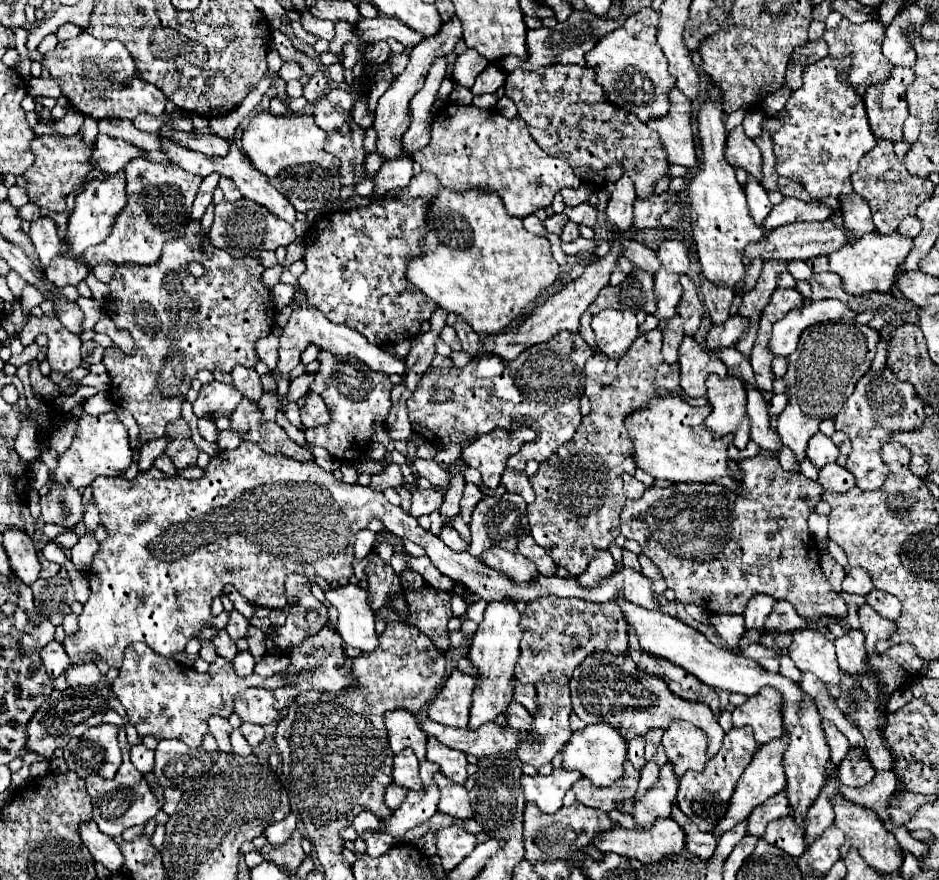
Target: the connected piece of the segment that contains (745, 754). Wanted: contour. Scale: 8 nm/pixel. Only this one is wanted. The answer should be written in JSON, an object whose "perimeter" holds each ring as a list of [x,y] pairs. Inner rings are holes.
{"perimeter":[[[750,726],[732,728],[724,736],[724,744],[720,748],[720,754],[716,758],[712,758],[702,772],[686,772],[686,776],[682,776],[680,786],[678,786],[678,796],[676,796],[678,808],[702,832],[710,832],[714,828],[714,824],[724,816],[726,804],[730,802],[730,796],[734,792],[734,784],[738,782],[738,776],[744,772],[744,768],[750,764],[756,748],[758,748],[758,744],[750,732]]]}

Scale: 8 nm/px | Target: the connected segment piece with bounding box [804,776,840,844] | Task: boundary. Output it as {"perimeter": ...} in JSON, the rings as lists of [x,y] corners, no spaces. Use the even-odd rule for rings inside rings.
{"perimeter":[[[834,776],[832,782],[828,782],[820,796],[816,798],[816,802],[808,808],[806,812],[806,844],[812,844],[816,838],[820,838],[824,834],[824,830],[834,822],[834,810],[832,810],[832,804],[830,804],[830,796],[838,796],[838,776]]]}

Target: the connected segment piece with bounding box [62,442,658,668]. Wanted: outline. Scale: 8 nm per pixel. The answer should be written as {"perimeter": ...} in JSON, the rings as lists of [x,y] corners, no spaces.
{"perimeter":[[[242,442],[236,450],[216,452],[216,454],[212,456],[212,460],[210,460],[210,466],[206,468],[206,474],[204,474],[200,480],[186,480],[186,478],[182,478],[182,476],[166,476],[164,472],[160,472],[160,470],[156,470],[156,468],[150,468],[148,472],[140,472],[134,480],[102,478],[102,476],[100,476],[98,480],[92,482],[92,488],[94,488],[94,496],[92,496],[92,498],[94,498],[96,506],[100,508],[102,524],[108,528],[108,538],[100,544],[100,550],[98,550],[98,554],[94,556],[92,568],[90,568],[90,572],[88,572],[88,580],[90,580],[90,590],[92,590],[92,594],[90,594],[88,602],[84,604],[84,612],[78,616],[78,632],[76,632],[72,638],[66,636],[66,640],[62,642],[62,646],[64,646],[64,650],[66,650],[68,658],[70,658],[70,666],[86,664],[86,662],[94,662],[96,658],[102,658],[102,660],[108,662],[110,666],[120,668],[120,664],[122,664],[122,660],[124,660],[124,650],[126,650],[132,642],[136,642],[136,640],[144,640],[156,654],[170,658],[174,652],[184,650],[186,642],[188,642],[190,638],[194,638],[194,632],[198,632],[198,630],[204,628],[204,626],[202,626],[204,620],[212,618],[212,612],[210,612],[212,600],[214,600],[216,596],[222,594],[222,590],[224,590],[226,584],[232,584],[232,586],[234,586],[246,600],[250,600],[254,606],[264,606],[264,608],[284,608],[284,606],[286,606],[284,580],[286,580],[286,576],[288,576],[290,572],[294,572],[294,574],[304,574],[304,576],[308,576],[308,578],[310,578],[310,576],[322,576],[322,578],[326,578],[328,582],[332,582],[332,580],[346,580],[346,578],[350,578],[350,576],[354,574],[354,572],[352,572],[352,560],[354,560],[354,550],[352,550],[352,548],[354,548],[356,534],[358,534],[358,530],[366,528],[368,522],[374,520],[374,518],[378,518],[378,520],[380,520],[390,532],[394,532],[396,536],[408,538],[408,540],[416,542],[418,546],[422,546],[424,552],[426,552],[426,556],[432,560],[432,564],[434,564],[444,576],[448,576],[448,578],[452,578],[452,580],[464,582],[466,588],[470,588],[474,594],[478,594],[478,596],[480,596],[482,600],[486,600],[486,602],[492,602],[492,600],[498,600],[498,602],[502,602],[502,600],[512,600],[512,602],[532,602],[532,600],[538,600],[538,598],[544,598],[544,596],[584,598],[584,600],[590,600],[590,602],[610,602],[610,600],[616,600],[618,592],[622,592],[626,600],[630,600],[630,602],[634,602],[634,604],[638,604],[638,606],[642,606],[642,608],[646,608],[646,610],[658,610],[658,602],[656,602],[656,598],[654,598],[654,592],[650,590],[652,580],[646,578],[646,576],[642,576],[640,572],[636,572],[636,570],[632,570],[632,568],[624,568],[624,570],[620,570],[620,572],[610,574],[606,580],[602,580],[602,582],[596,584],[594,588],[582,588],[582,586],[576,582],[576,578],[572,578],[572,576],[570,576],[570,578],[558,578],[558,576],[542,576],[542,574],[536,576],[534,582],[516,584],[516,582],[512,582],[506,574],[488,568],[486,564],[482,564],[478,558],[470,556],[468,552],[454,552],[454,550],[450,550],[438,536],[434,536],[430,530],[424,530],[424,528],[416,522],[416,518],[408,516],[400,506],[392,506],[392,504],[384,498],[382,492],[376,492],[376,490],[372,490],[370,486],[346,484],[346,482],[342,482],[342,480],[336,480],[334,474],[322,470],[316,462],[314,462],[314,464],[302,464],[302,462],[290,460],[290,458],[286,458],[286,456],[266,454],[266,452],[262,452],[262,448],[258,448],[258,444],[252,444],[252,442]]]}

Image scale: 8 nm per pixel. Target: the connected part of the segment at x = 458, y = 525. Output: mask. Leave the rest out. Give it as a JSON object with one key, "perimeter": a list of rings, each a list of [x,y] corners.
{"perimeter":[[[456,516],[456,518],[448,518],[448,520],[446,520],[446,524],[448,524],[450,528],[454,528],[454,530],[456,530],[456,532],[462,536],[462,540],[464,540],[464,542],[468,542],[468,544],[472,542],[470,526],[468,526],[468,524],[466,524],[466,522],[464,522],[460,516]]]}

